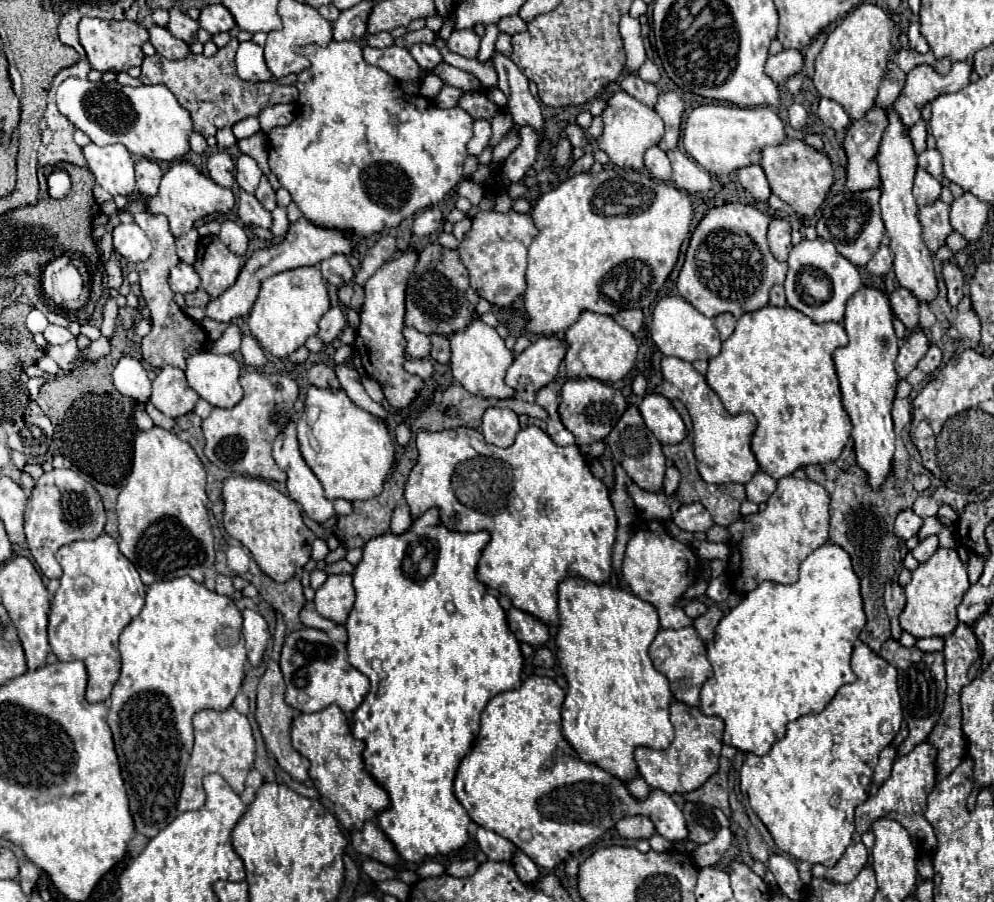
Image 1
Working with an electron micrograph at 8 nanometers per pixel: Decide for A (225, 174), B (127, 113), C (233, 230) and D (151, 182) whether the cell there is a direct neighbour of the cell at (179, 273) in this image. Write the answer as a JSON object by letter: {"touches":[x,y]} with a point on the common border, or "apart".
{"A":"apart","B":"apart","C":"apart","D":"apart"}

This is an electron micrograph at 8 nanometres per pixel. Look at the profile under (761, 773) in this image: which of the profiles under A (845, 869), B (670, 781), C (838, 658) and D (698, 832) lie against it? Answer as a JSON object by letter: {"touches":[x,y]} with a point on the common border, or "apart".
{"A":{"touches":[838,860]},"B":"apart","C":{"touches":[814,712]},"D":"apart"}

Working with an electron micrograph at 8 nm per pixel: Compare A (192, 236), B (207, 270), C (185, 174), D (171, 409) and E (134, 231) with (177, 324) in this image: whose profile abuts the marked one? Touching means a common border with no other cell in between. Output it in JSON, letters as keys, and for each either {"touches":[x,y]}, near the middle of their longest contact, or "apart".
{"A":{"touches":[176,250]},"B":"apart","C":{"touches":[163,216]},"D":{"touches":[172,366]},"E":{"touches":[147,238]}}

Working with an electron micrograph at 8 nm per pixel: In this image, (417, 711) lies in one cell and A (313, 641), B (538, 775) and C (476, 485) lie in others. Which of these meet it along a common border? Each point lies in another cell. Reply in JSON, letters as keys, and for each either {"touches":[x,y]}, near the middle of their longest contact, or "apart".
{"A":{"touches":[359,672]},"B":{"touches":[472,748]},"C":{"touches":[462,532]}}

